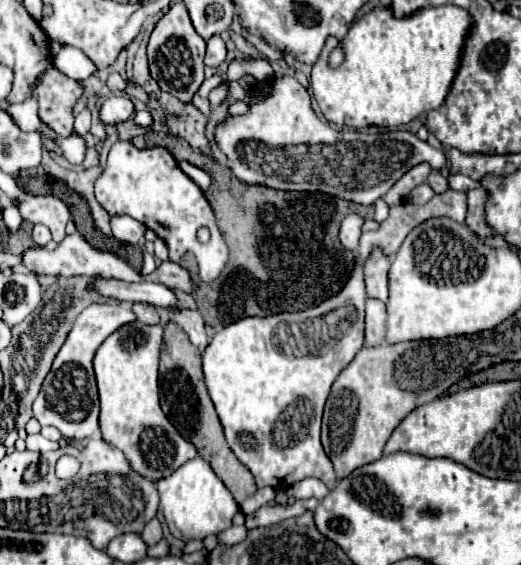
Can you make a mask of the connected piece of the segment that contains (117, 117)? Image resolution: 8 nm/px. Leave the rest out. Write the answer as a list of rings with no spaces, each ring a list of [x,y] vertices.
[[[109,96],[99,108],[99,120],[107,126],[121,124],[133,114],[133,102],[127,96]]]

